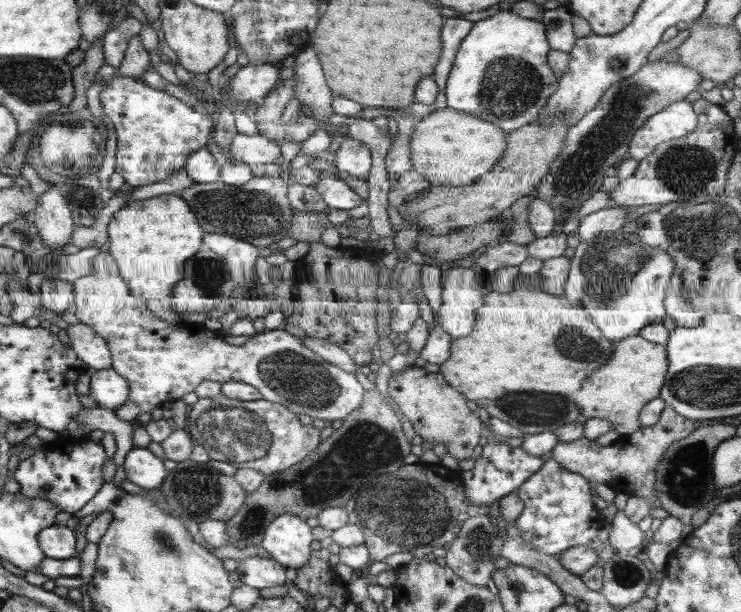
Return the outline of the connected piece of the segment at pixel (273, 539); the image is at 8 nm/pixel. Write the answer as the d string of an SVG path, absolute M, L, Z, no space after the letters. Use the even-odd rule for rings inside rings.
M282 514L265 527L260 547L265 554L284 566L298 569L309 560L311 533L303 519Z

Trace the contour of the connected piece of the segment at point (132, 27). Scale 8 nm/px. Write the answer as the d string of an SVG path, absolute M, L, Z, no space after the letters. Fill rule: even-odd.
M127 15L115 26L107 28L102 36L104 63L116 69L124 57L124 50L127 48L126 42L128 38L139 34L142 27L137 19Z

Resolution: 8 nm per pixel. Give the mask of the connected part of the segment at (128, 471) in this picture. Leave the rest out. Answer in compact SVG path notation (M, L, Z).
M133 446L122 465L126 479L144 490L159 488L166 473L162 459L145 447Z

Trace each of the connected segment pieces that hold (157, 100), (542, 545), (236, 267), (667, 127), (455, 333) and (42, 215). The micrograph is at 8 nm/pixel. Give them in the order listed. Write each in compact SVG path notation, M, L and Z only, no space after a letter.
M109 76L104 79L99 103L115 129L115 170L132 187L151 186L184 169L185 161L207 142L211 118L191 110L177 97L145 84L139 77Z
M549 459L542 462L515 493L523 503L523 510L514 520L514 525L520 539L531 548L552 557L577 546L587 546L599 554L604 542L599 542L597 530L603 526L603 518L591 502L591 488L585 477L569 472L557 461Z
M203 233L202 247L224 258L232 282L241 290L255 285L254 264L259 253L255 246L231 236Z
M685 99L663 108L649 116L628 143L628 154L638 162L652 155L662 143L690 135L697 126L697 116L692 104Z
M452 267L441 273L440 287L442 288L440 299L441 306L438 308L438 319L440 327L449 334L451 339L467 336L473 328L473 322L475 322L476 312L480 306L484 303L484 294L481 290L476 288L476 274L471 267Z
M51 186L37 196L34 212L32 225L43 239L43 245L51 248L51 251L63 249L74 230L67 200Z

